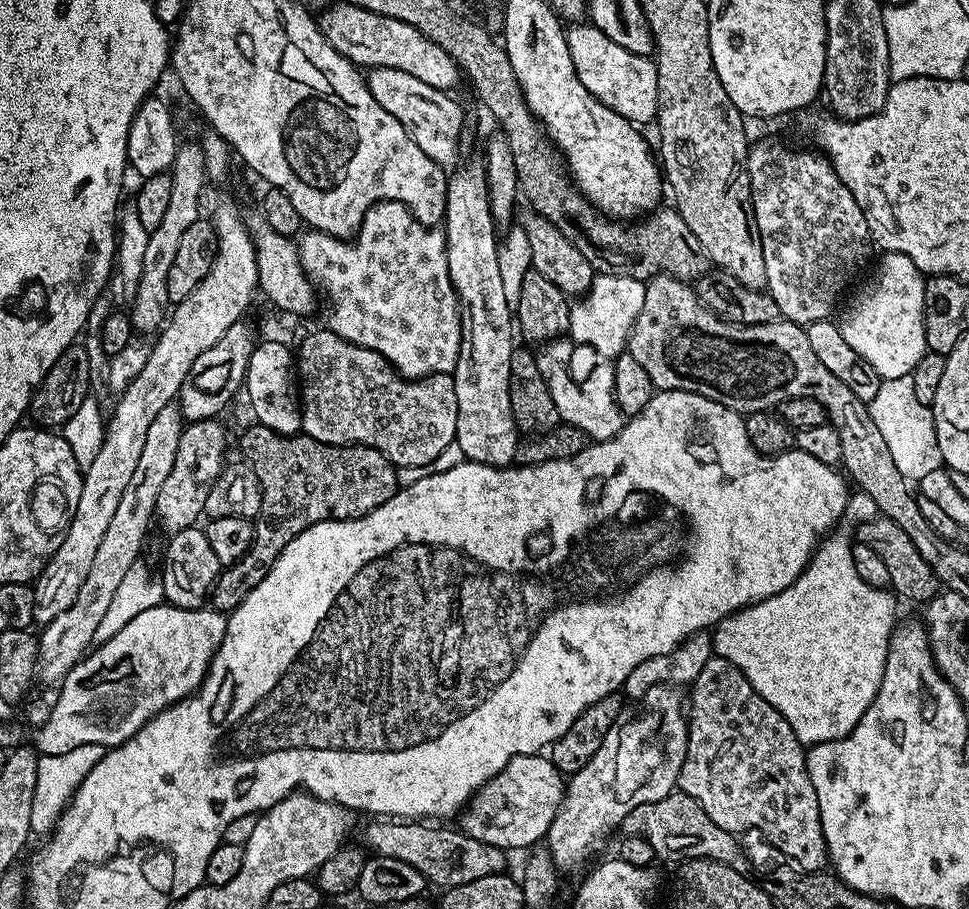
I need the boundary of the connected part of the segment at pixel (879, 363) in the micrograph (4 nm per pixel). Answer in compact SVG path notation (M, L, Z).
M884 252L881 255L880 265L876 273L861 286L852 300L852 305L844 312L844 317L838 320L842 338L846 340L846 346L854 350L880 375L881 381L900 378L903 375L912 375L914 366L923 358L928 351L926 334L924 333L924 285L926 283L925 273L921 272L906 254L897 252Z

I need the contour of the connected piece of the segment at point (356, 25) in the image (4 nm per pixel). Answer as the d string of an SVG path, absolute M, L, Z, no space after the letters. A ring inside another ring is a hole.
M346 2L329 3L321 16L324 17L319 17L318 20L320 30L330 46L334 46L338 54L361 69L390 67L402 70L442 92L452 90L456 79L461 79L462 73L455 60L450 54L446 54L446 50L442 50L442 46L430 42L430 38L414 30L414 26L398 22L398 18L386 18L386 14L374 14L374 10L362 10L362 6L350 6Z

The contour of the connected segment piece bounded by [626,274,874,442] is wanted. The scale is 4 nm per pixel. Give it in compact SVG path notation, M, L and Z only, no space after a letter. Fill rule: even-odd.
M671 274L651 277L644 289L646 298L642 302L642 310L638 310L626 350L634 362L646 370L653 389L661 392L696 392L702 398L710 398L741 414L772 410L786 400L805 396L822 404L828 415L827 423L842 432L842 437L852 436L852 440L858 442L858 436L868 436L866 432L872 432L874 422L868 413L868 404L860 400L854 390L842 382L842 378L834 378L834 374L830 374L830 370L818 362L814 350L810 350L807 331L801 325L783 318L769 324L734 324L722 320L700 303L691 283L676 280Z

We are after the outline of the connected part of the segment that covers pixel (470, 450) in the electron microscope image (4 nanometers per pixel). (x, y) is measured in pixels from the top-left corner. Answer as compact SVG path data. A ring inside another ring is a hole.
M476 165L466 166L460 172L453 171L448 176L447 202L442 217L445 233L445 252L447 270L451 284L455 288L457 304L460 308L460 350L452 373L455 382L454 392L458 401L458 423L456 425L455 443L462 450L467 461L475 464L509 467L515 460L518 450L519 429L513 420L510 406L510 358L516 347L514 331L514 314L510 311L497 260L498 233L497 225L492 219L492 208L488 202L487 181L483 171Z

